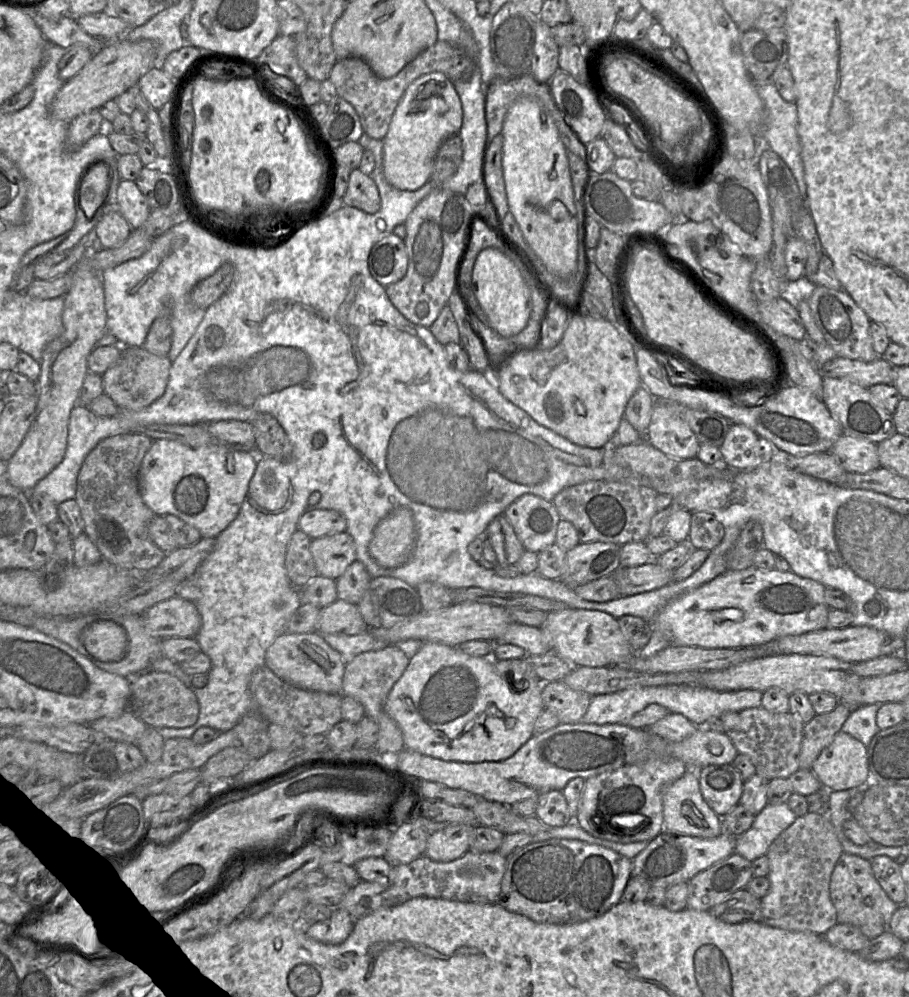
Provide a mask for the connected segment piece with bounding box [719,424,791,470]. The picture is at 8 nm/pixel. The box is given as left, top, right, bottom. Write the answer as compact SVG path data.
M741 424L730 426L719 449L723 457L722 463L733 470L752 470L764 463L776 461L778 458L784 458L784 456L791 456L776 449L770 441Z

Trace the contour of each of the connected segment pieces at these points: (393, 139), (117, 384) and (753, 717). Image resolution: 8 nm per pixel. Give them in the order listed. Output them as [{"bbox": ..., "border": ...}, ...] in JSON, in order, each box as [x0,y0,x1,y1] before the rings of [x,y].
[{"bbox":[383,72,463,191],"border":[[[432,72],[425,75],[420,76],[416,80],[414,80],[405,90],[400,102],[398,103],[396,110],[393,114],[392,120],[389,125],[388,132],[384,137],[383,141],[383,170],[386,181],[394,188],[398,190],[406,190],[406,191],[415,191],[421,188],[424,184],[426,184],[430,178],[433,170],[434,159],[437,154],[438,149],[441,144],[450,136],[458,134],[462,125],[463,119],[463,111],[461,100],[459,95],[454,87],[453,82],[447,78],[441,72]]]},{"bbox":[101,347,172,411],"border":[[[121,347],[118,359],[101,375],[103,393],[112,399],[119,410],[139,411],[164,394],[172,363],[167,356],[156,356],[143,347]]]},{"bbox":[720,706,804,780],"border":[[[762,706],[737,712],[725,712],[720,717],[725,734],[731,739],[738,753],[748,756],[756,773],[767,780],[789,778],[800,769],[799,754],[804,724],[791,712],[774,713]]]}]

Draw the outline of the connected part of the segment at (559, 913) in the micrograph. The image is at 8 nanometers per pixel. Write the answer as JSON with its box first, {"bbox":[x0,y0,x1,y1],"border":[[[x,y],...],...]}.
{"bbox":[496,838,631,923],"border":[[[562,838],[532,842],[507,857],[507,867],[496,903],[510,912],[524,915],[538,923],[579,923],[599,917],[621,902],[631,873],[631,859],[601,845]]]}

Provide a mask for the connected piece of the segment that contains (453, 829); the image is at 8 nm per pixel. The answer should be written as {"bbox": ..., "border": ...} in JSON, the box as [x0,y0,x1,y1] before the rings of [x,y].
{"bbox":[425,824,475,862],"border":[[[451,824],[430,834],[425,855],[437,862],[451,862],[471,848],[471,835],[475,827]]]}

